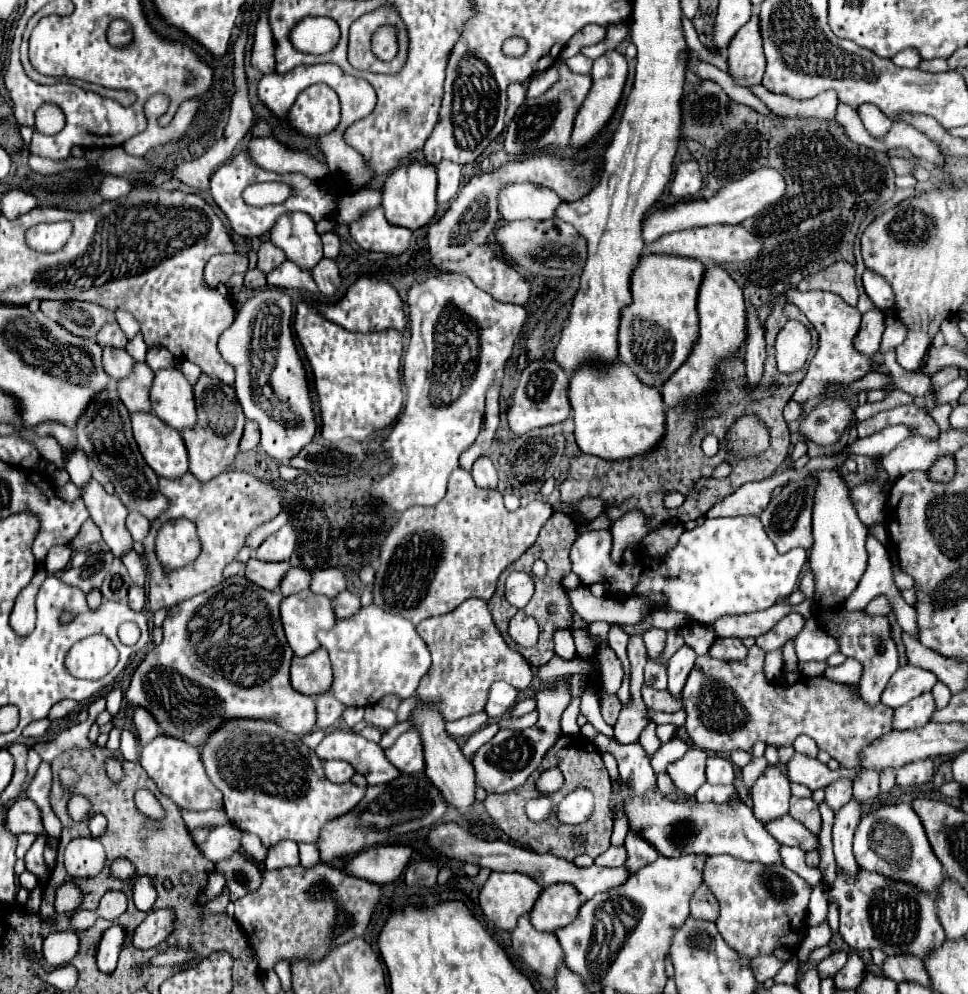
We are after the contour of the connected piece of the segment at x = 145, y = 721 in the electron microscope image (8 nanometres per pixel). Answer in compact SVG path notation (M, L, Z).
M137 709L133 715L133 725L135 725L135 733L137 733L137 741L139 747L145 747L151 739L155 739L159 735L159 725L155 723L155 719L145 711L145 709Z

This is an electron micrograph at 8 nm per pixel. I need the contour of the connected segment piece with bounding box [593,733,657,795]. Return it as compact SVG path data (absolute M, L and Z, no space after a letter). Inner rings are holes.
M601 733L593 739L593 743L597 749L607 749L617 759L621 779L627 779L627 783L631 783L631 791L635 791L635 795L645 795L647 791L653 791L657 787L655 773L641 745L621 745L617 741L609 741Z

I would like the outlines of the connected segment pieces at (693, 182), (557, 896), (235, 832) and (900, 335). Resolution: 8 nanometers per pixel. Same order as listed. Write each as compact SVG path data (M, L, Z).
M683 161L677 165L677 171L673 173L673 181L671 181L671 195L677 199L683 197L693 197L701 191L703 187L703 175L699 171L699 163L697 161Z
M555 883L555 887L545 887L531 909L531 923L539 931L555 931L571 923L577 917L581 903L575 887L567 883Z
M224 825L211 831L211 835L199 843L199 849L203 851L203 857L219 861L241 847L241 837L242 831L238 828Z
M887 313L887 317L885 317L885 333L883 333L883 341L881 341L881 353L883 355L903 343L905 327L901 327L901 325L903 323L893 313Z

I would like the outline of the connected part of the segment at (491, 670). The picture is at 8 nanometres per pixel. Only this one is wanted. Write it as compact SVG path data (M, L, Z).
M467 599L447 615L421 621L417 633L427 643L433 663L431 671L423 675L415 695L421 699L443 699L441 711L447 721L483 711L487 689L495 681L507 681L517 689L525 689L533 679L531 665L507 647L491 619L487 603L481 599Z

